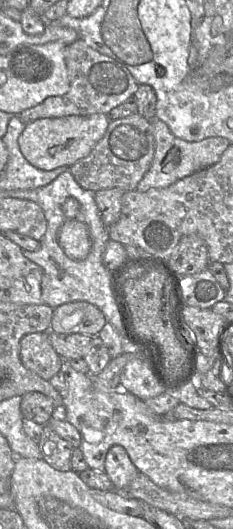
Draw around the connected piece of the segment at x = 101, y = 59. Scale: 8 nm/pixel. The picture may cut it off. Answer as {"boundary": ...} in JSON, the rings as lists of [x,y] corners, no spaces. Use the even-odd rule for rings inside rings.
{"boundary":[[[82,39],[65,47],[64,59],[69,78],[69,90],[61,96],[47,97],[41,103],[22,111],[18,116],[25,124],[42,118],[108,114],[134,95],[139,84],[128,69],[116,60],[89,47]]]}

